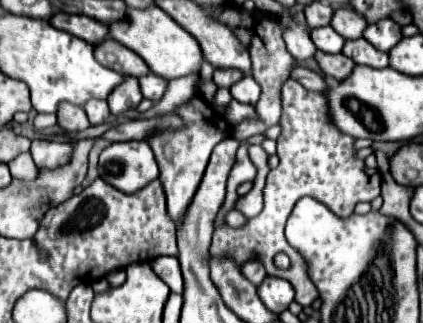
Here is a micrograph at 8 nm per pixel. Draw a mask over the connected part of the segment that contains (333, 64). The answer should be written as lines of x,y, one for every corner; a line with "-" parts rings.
316,52
316,60
326,76
332,76
334,80
342,82
350,76
354,70
354,62
348,60
344,54
326,54
326,52

